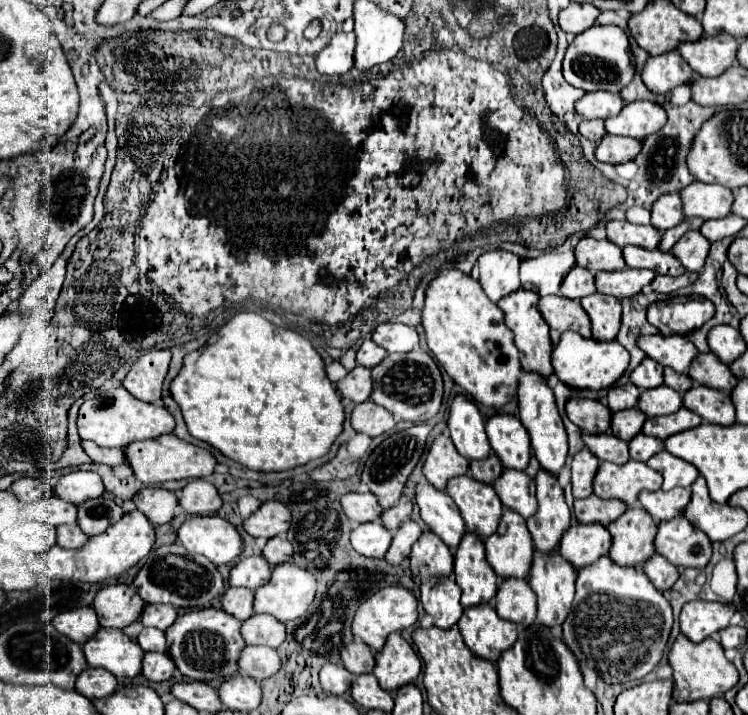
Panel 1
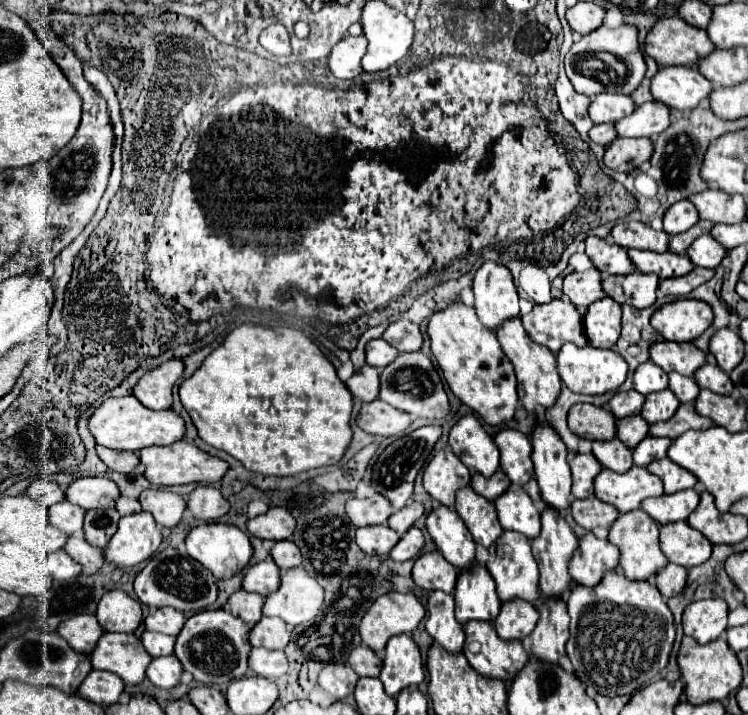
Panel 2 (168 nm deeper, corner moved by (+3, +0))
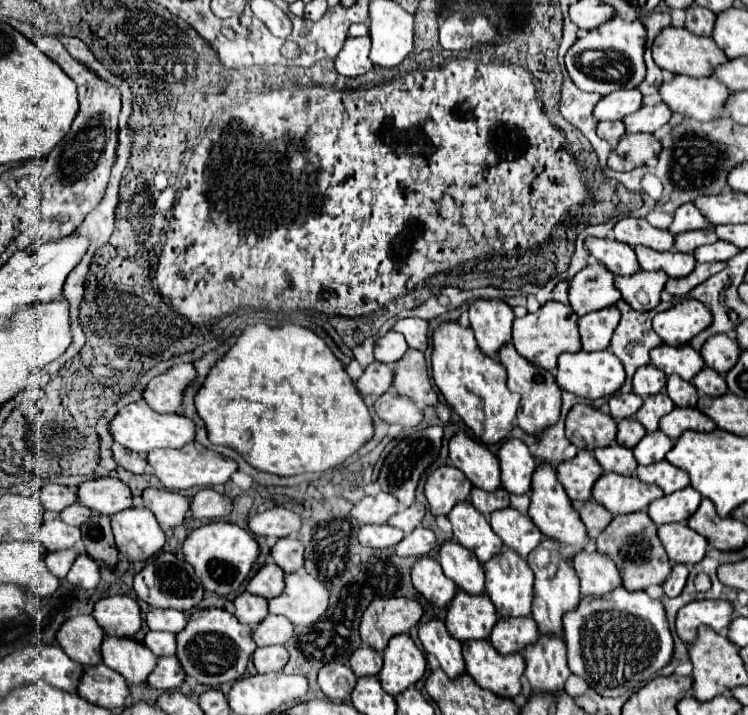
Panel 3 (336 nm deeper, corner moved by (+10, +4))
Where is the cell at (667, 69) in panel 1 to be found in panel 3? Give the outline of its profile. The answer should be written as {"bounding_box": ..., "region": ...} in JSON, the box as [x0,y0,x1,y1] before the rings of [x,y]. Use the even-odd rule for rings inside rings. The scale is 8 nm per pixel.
{"bounding_box":[658,75,730,121],"region":[[[674,75],[674,79],[668,83],[664,81],[658,91],[672,111],[702,121],[720,117],[720,109],[730,95],[730,89],[716,77],[688,75]]]}

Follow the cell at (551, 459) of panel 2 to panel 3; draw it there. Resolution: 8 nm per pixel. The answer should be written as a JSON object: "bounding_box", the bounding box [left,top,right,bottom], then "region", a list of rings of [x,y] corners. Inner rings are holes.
{"bounding_box":[528,463,588,559],"region":[[[538,463],[536,471],[532,475],[532,495],[530,495],[528,515],[544,535],[558,539],[564,545],[562,547],[564,557],[572,559],[578,551],[582,551],[586,547],[586,543],[588,543],[586,527],[582,525],[578,513],[572,509],[566,491],[562,491],[562,483],[558,483],[558,473],[554,467],[550,467],[550,463]]]}

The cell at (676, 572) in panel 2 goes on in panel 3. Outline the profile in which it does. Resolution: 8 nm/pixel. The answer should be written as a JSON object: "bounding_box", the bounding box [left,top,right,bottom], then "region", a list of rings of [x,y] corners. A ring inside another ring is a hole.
{"bounding_box":[662,563,688,597],"region":[[[674,563],[674,565],[672,565],[672,573],[666,577],[666,583],[662,583],[664,593],[666,593],[668,597],[680,595],[682,587],[684,587],[684,583],[686,583],[686,577],[688,577],[688,567]]]}

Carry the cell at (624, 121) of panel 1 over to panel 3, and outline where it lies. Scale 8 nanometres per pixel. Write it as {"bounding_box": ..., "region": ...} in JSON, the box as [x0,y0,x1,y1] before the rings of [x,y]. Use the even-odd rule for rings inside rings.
{"bounding_box":[622,101,670,133],"region":[[[660,101],[656,105],[642,105],[636,113],[626,115],[622,123],[626,127],[626,133],[654,133],[656,129],[668,123],[670,115],[670,107],[664,101]]]}

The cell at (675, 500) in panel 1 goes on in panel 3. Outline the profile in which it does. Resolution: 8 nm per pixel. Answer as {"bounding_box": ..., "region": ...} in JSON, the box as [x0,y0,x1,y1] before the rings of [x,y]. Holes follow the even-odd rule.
{"bounding_box":[648,487,702,525],"region":[[[684,487],[682,491],[674,491],[650,503],[648,515],[656,525],[672,523],[672,521],[686,521],[700,505],[702,495],[694,491],[694,487]]]}

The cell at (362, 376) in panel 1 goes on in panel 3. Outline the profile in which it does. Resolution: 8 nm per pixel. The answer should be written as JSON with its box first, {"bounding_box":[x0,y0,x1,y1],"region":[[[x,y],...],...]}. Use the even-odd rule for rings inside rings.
{"bounding_box":[356,363,392,395],"region":[[[370,363],[362,377],[356,379],[356,389],[362,393],[362,395],[382,395],[390,385],[392,385],[392,367],[386,365],[386,363]]]}

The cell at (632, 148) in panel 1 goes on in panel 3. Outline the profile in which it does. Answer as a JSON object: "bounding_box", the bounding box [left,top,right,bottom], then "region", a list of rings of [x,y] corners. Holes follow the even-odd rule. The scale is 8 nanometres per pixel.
{"bounding_box":[608,133,660,171],"region":[[[626,133],[608,155],[608,167],[614,171],[630,171],[642,167],[660,153],[660,141],[649,133]]]}

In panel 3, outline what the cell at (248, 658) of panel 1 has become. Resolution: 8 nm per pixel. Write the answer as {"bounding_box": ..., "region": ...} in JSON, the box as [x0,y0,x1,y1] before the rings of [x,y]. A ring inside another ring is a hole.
{"bounding_box":[252,647,288,673],"region":[[[260,647],[252,655],[254,667],[258,673],[272,673],[272,671],[282,671],[282,667],[288,661],[288,651],[280,647]]]}

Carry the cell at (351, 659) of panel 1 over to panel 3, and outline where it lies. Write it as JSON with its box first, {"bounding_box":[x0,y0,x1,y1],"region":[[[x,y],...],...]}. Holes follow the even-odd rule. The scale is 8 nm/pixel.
{"bounding_box":[350,645,382,677],"region":[[[362,645],[350,655],[350,667],[356,677],[378,675],[378,671],[382,669],[382,655],[372,647]]]}

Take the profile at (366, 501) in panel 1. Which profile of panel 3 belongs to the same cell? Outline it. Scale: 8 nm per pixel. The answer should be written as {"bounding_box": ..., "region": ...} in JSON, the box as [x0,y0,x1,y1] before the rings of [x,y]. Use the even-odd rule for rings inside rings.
{"bounding_box":[350,493,398,523],"region":[[[378,493],[374,497],[364,497],[360,499],[350,515],[360,523],[386,523],[390,515],[394,515],[398,511],[398,501],[388,495],[388,493]]]}

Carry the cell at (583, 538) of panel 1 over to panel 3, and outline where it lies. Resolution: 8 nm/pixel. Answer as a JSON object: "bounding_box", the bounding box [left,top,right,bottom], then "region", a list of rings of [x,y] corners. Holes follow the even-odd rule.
{"bounding_box":[572,551,620,597],"region":[[[580,551],[572,563],[580,577],[582,597],[602,597],[620,585],[618,569],[606,553]]]}

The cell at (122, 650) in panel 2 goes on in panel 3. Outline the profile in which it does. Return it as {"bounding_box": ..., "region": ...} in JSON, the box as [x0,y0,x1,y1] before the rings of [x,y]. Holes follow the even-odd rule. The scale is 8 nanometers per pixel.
{"bounding_box":[102,637,156,685],"region":[[[104,637],[102,661],[118,671],[130,685],[144,683],[156,665],[156,655],[142,643],[126,637]]]}

